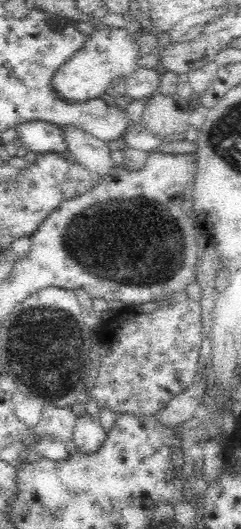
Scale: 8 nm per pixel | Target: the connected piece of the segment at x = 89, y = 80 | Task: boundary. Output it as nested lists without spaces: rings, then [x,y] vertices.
[[[98,22],[88,25],[89,39],[68,62],[52,76],[51,84],[59,99],[71,104],[105,97],[107,87],[118,76],[129,76],[144,61],[140,59],[140,46],[134,40],[126,22]]]

